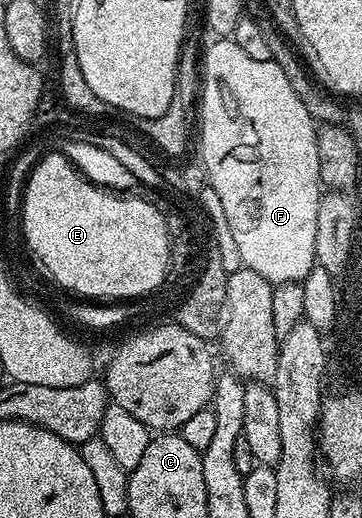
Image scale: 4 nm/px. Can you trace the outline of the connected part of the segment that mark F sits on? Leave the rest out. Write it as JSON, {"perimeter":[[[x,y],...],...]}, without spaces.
{"perimeter":[[[214,40],[206,50],[206,59],[202,62],[202,162],[208,185],[220,196],[220,204],[224,208],[224,216],[228,216],[228,228],[232,228],[232,236],[236,240],[236,248],[240,248],[240,260],[245,269],[260,272],[270,283],[302,282],[316,265],[316,212],[324,193],[322,165],[318,151],[318,132],[315,118],[304,108],[300,96],[292,90],[289,78],[284,76],[274,61],[252,60],[233,40]]]}

